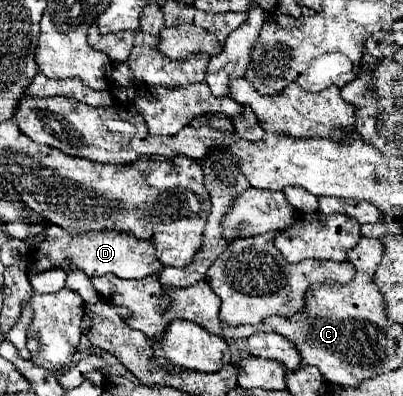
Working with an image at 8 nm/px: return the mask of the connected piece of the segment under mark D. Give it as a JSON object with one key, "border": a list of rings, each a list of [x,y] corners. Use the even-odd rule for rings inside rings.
{"border":[[[49,226],[45,244],[41,244],[41,252],[35,252],[29,264],[29,274],[41,274],[53,268],[61,268],[63,262],[69,262],[71,270],[81,270],[85,276],[105,276],[115,274],[117,278],[145,278],[163,268],[163,264],[155,256],[155,246],[149,240],[135,240],[129,234],[117,232],[89,232],[89,234],[69,234],[59,226]]]}

